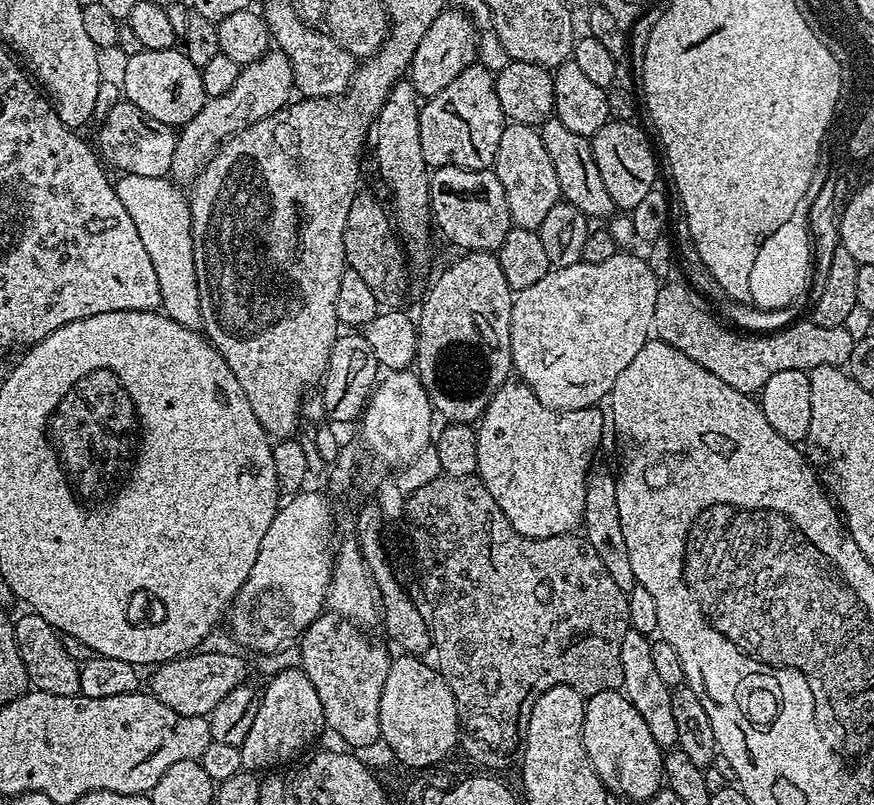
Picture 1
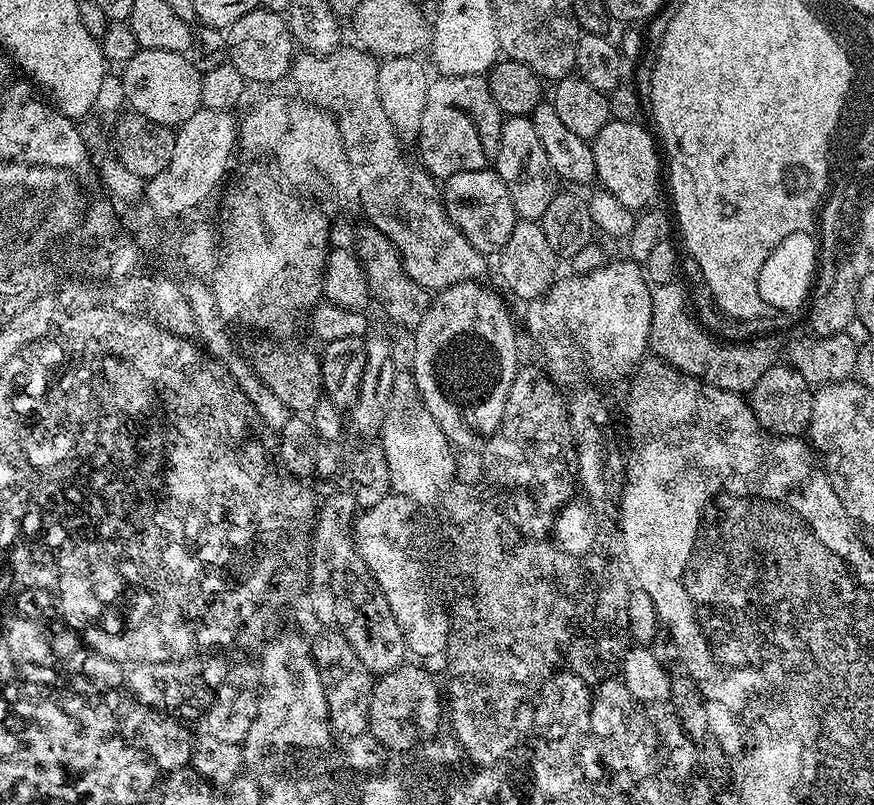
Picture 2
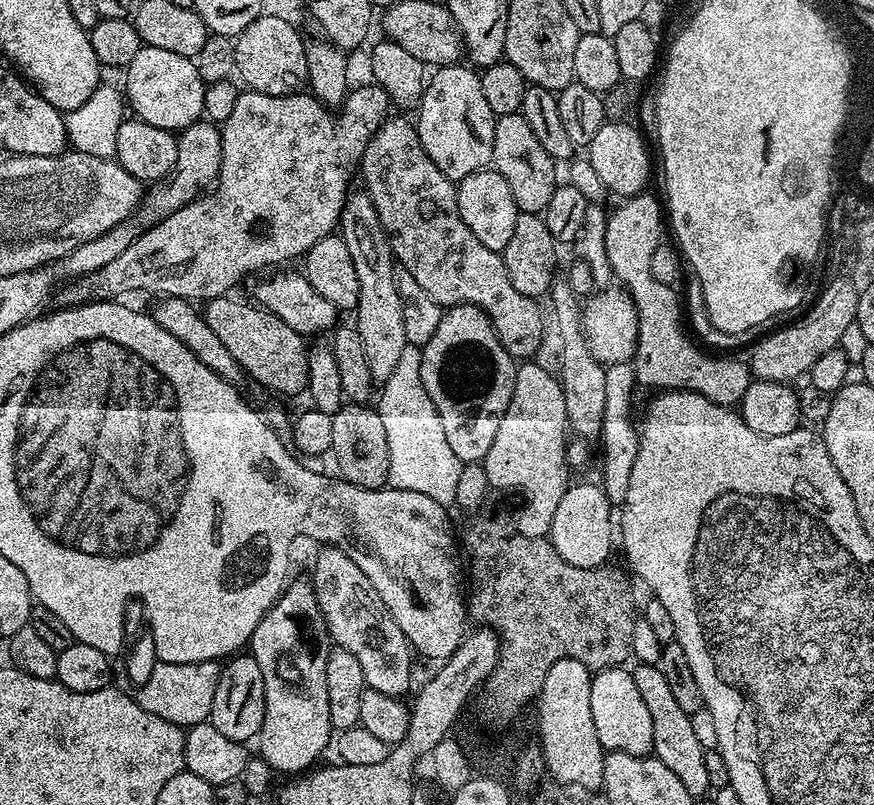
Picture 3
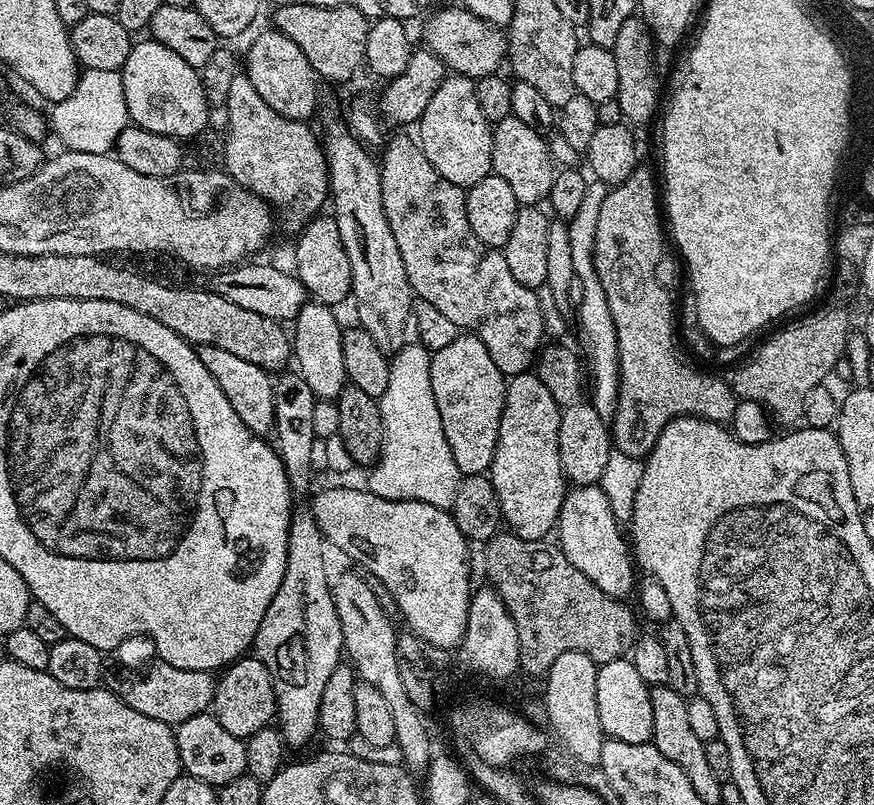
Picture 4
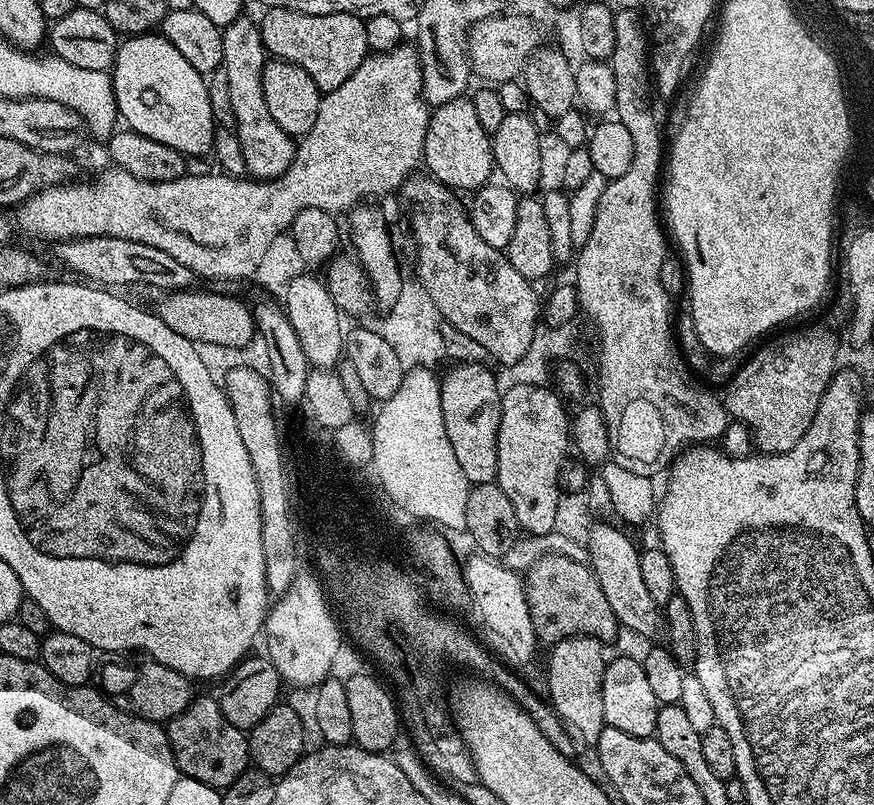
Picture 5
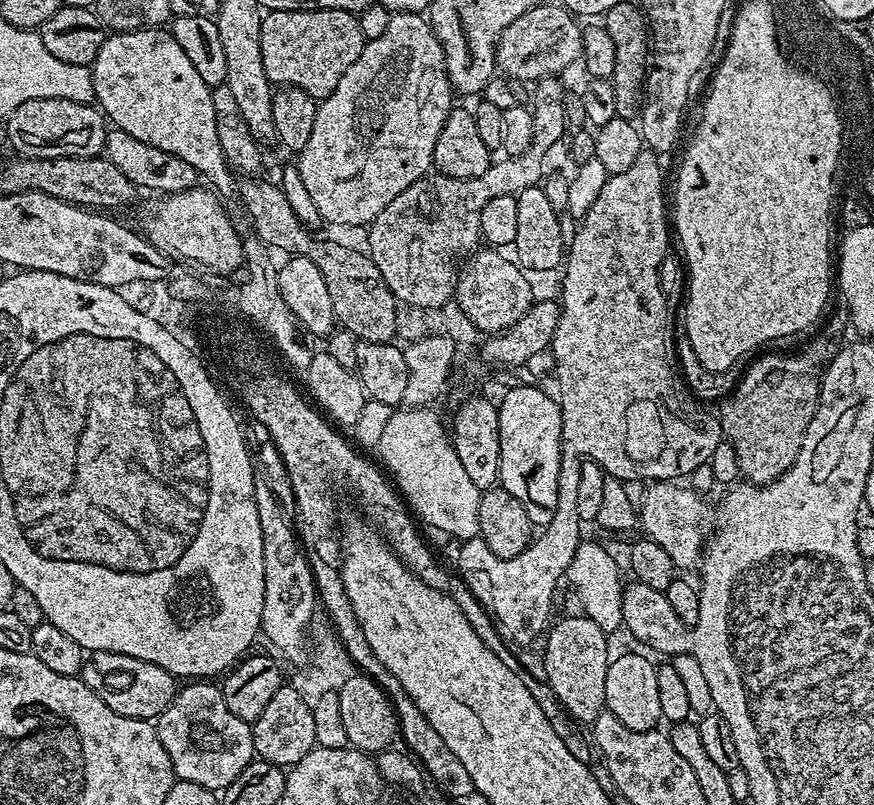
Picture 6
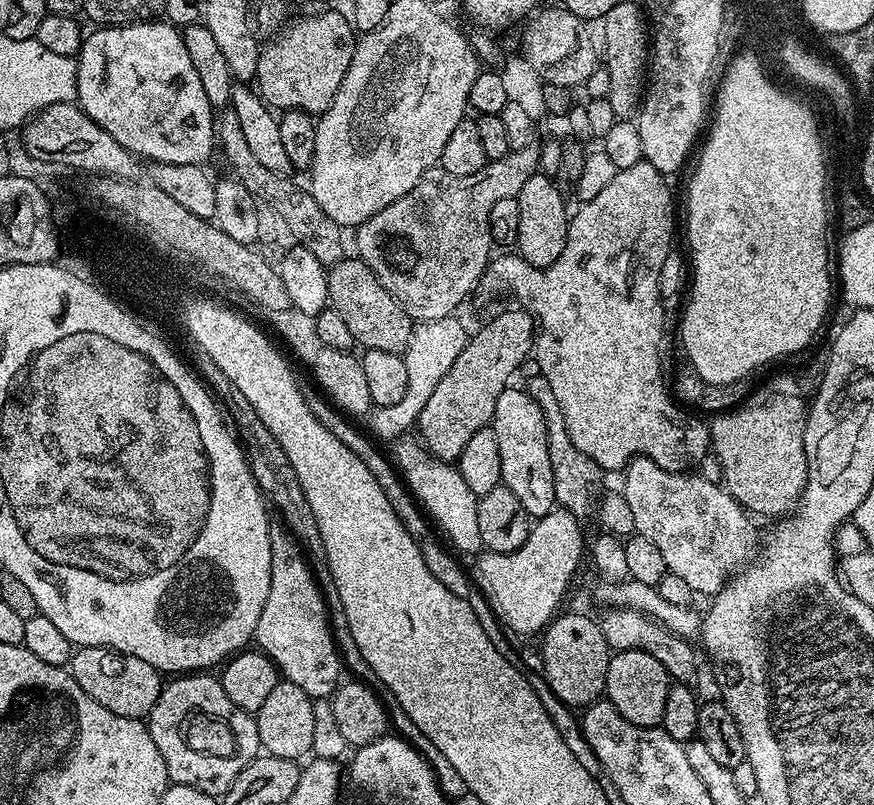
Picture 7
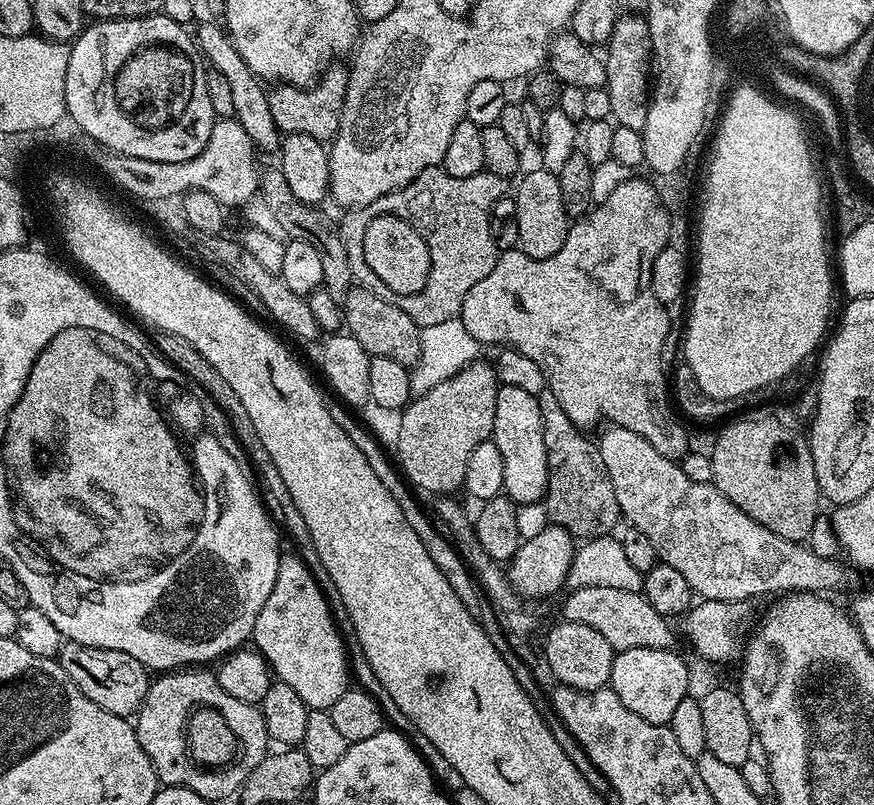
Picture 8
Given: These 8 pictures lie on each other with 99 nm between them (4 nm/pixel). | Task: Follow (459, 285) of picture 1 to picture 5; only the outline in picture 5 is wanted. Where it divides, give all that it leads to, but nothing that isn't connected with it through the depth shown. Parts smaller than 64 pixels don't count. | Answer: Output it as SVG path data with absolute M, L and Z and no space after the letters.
M453 363L452 369L448 373L443 374L440 380L441 392L441 408L442 419L446 422L446 438L450 438L450 447L454 449L454 454L458 457L458 463L462 465L462 474L466 474L469 485L475 486L478 484L491 484L495 481L496 471L498 470L498 434L500 422L500 398L502 395L501 385L496 385L496 376L491 372L490 367L484 364L468 364L468 363Z

